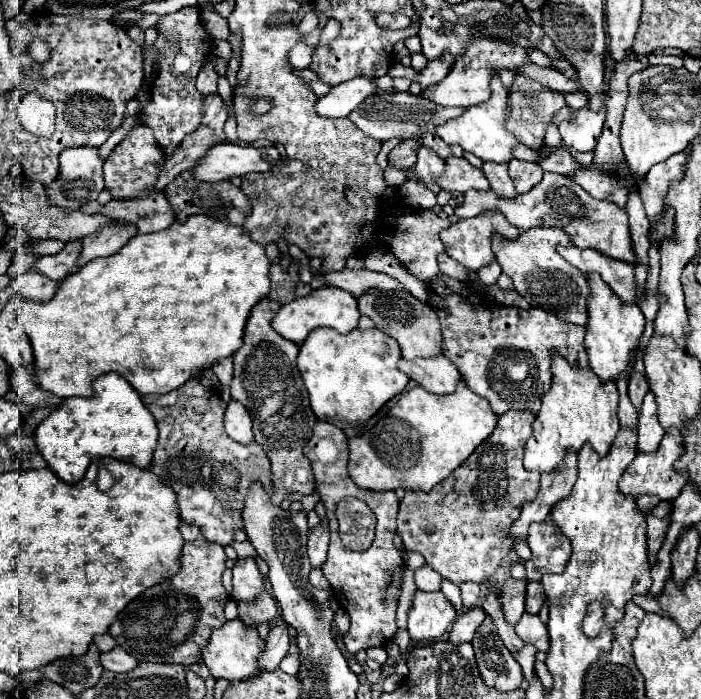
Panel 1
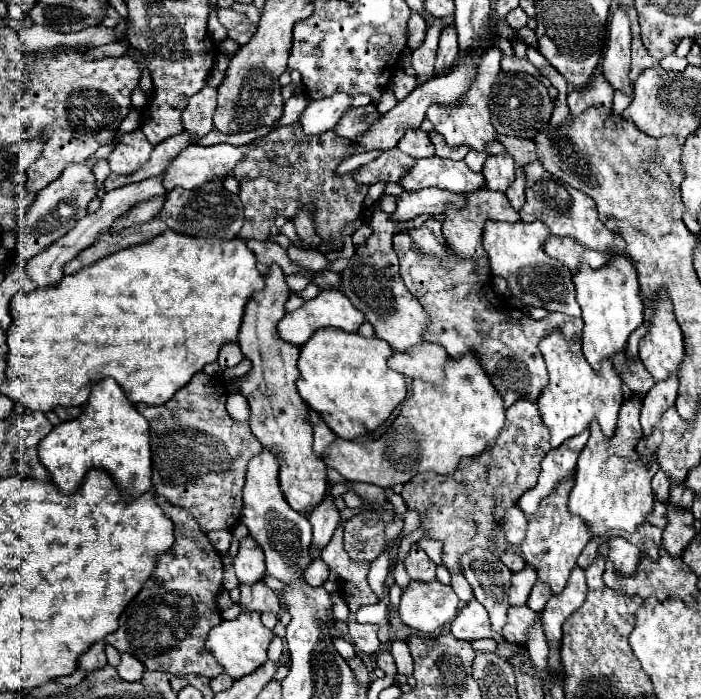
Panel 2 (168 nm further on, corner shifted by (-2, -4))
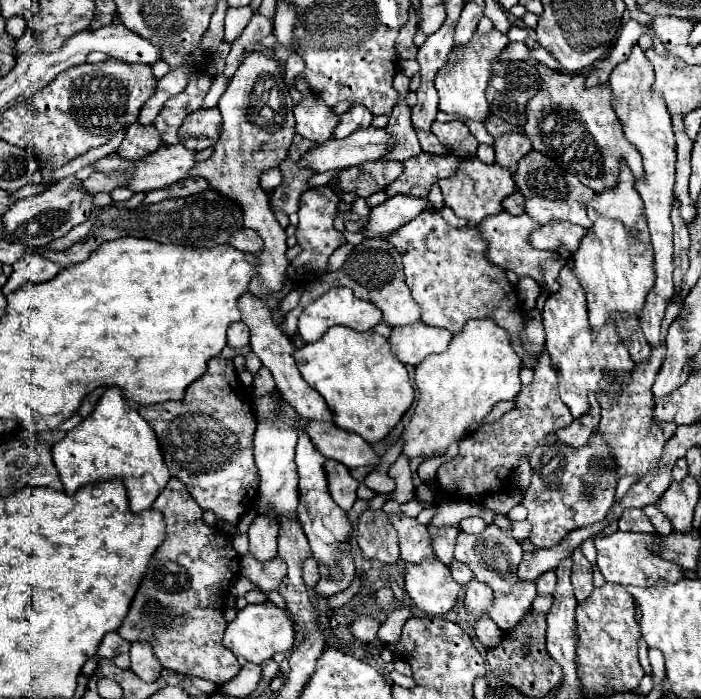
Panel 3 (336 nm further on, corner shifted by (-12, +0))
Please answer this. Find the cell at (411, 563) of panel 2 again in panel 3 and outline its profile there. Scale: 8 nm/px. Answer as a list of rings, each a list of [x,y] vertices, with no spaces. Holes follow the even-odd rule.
[[[390,513],[390,523],[398,531],[400,557],[410,563],[420,563],[424,557],[434,555],[430,547],[430,535],[426,525],[420,525],[416,519],[406,517],[404,513]]]

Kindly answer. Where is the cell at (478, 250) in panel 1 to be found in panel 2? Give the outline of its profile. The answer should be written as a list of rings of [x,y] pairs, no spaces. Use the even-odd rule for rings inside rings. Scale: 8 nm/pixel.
[[[483,187],[476,193],[468,193],[468,207],[462,209],[462,211],[446,211],[446,221],[442,225],[442,235],[448,243],[448,247],[454,251],[454,255],[458,259],[480,259],[480,257],[486,257],[486,251],[482,247],[482,233],[484,233],[484,223],[488,219],[498,219],[498,221],[520,221],[520,215],[518,211],[512,207],[505,193],[500,191],[492,191],[487,187]]]

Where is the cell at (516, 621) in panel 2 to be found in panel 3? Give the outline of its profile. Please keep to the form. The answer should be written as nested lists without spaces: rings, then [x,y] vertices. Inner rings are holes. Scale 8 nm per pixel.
[[[516,581],[516,585],[512,585],[512,589],[508,593],[494,593],[492,605],[490,605],[492,613],[490,611],[486,611],[486,613],[502,631],[508,631],[508,629],[512,629],[512,625],[518,625],[522,621],[524,613],[530,609],[534,597],[536,597],[536,585],[532,581]]]

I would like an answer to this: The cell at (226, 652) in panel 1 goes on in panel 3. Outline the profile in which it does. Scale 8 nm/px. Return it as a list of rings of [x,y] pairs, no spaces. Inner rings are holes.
[[[272,601],[266,603],[248,603],[244,609],[236,613],[236,619],[228,623],[224,645],[236,655],[244,657],[250,663],[260,665],[262,661],[270,659],[274,653],[286,653],[294,645],[294,623],[286,609],[280,609]]]

